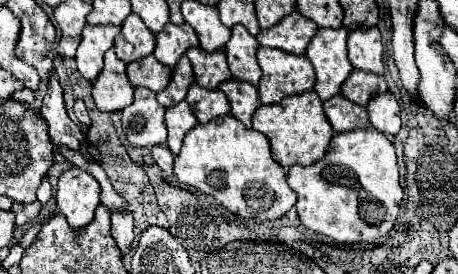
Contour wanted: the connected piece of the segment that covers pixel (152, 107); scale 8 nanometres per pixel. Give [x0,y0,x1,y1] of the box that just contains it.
[122,87,166,147]

